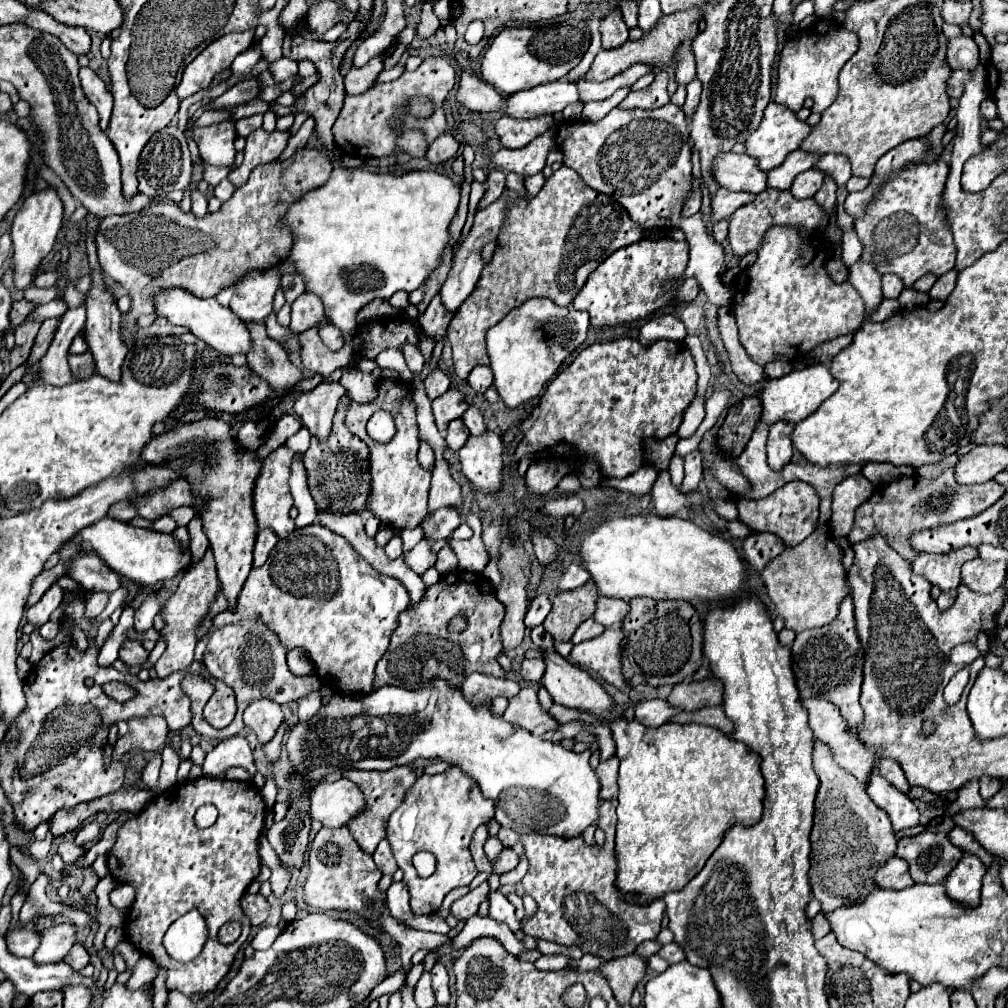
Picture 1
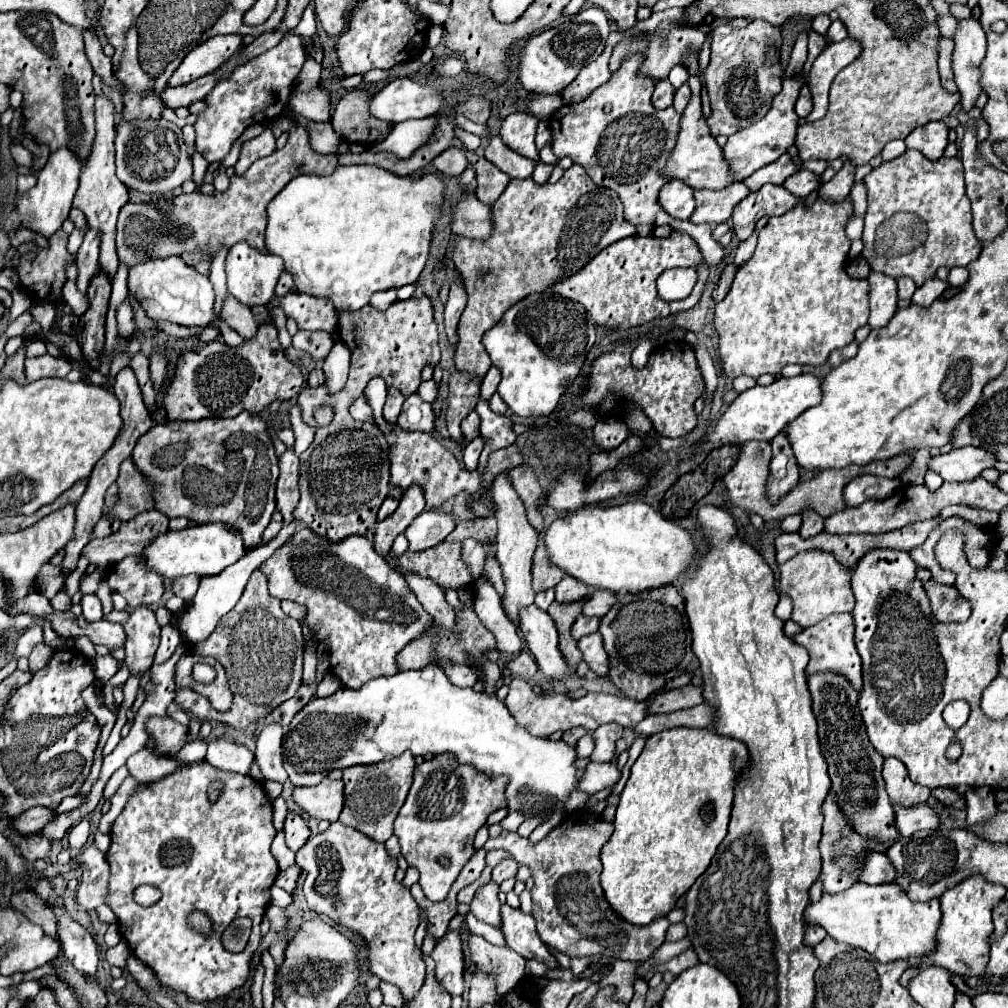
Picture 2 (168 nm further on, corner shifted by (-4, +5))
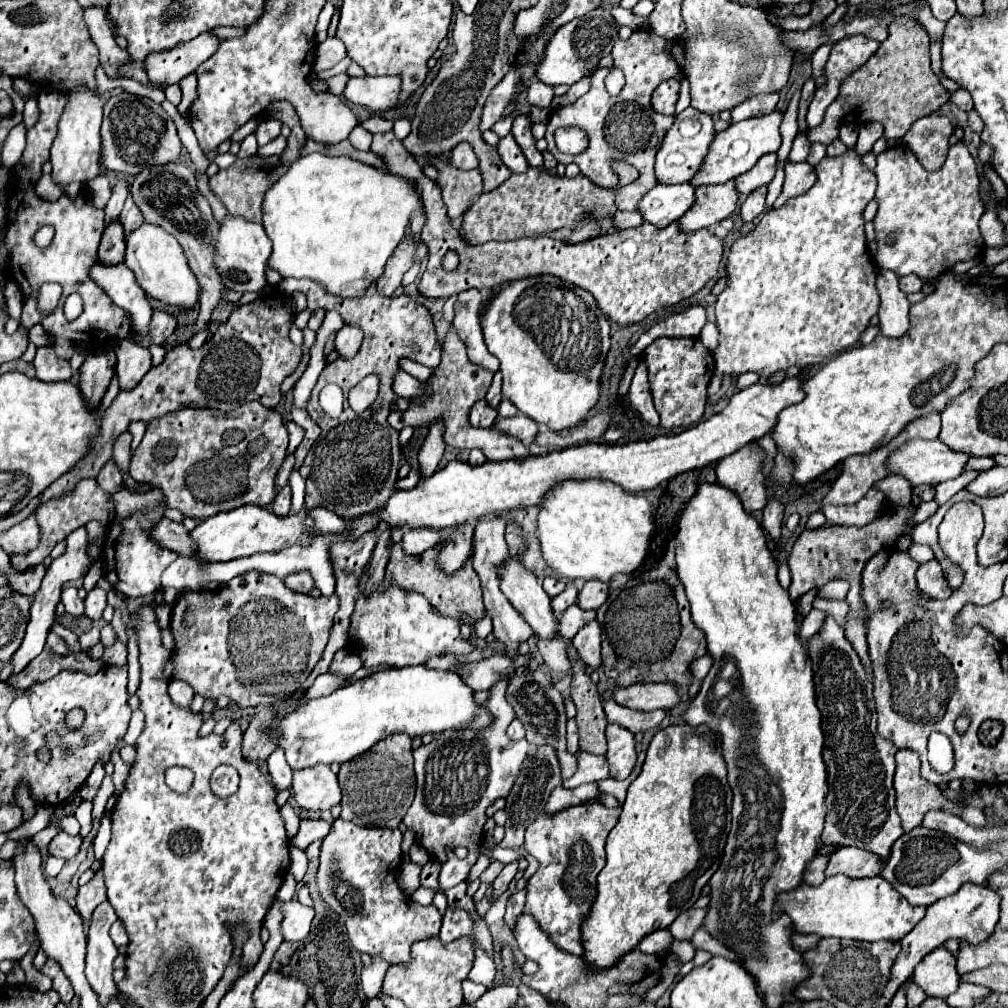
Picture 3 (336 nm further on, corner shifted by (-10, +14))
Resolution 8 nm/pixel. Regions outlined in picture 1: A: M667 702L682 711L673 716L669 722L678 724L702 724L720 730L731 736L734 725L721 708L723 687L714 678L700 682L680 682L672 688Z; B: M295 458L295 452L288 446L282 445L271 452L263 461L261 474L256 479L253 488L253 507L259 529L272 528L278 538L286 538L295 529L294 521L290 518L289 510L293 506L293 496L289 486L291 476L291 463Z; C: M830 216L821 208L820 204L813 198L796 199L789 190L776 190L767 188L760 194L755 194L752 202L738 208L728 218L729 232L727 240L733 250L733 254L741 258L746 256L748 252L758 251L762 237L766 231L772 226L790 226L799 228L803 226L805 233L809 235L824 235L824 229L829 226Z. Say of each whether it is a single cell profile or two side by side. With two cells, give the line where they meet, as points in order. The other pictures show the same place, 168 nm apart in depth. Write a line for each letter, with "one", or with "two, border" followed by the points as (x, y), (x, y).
A: two, border (720, 705), (701, 707), (682, 710)
B: one
C: one

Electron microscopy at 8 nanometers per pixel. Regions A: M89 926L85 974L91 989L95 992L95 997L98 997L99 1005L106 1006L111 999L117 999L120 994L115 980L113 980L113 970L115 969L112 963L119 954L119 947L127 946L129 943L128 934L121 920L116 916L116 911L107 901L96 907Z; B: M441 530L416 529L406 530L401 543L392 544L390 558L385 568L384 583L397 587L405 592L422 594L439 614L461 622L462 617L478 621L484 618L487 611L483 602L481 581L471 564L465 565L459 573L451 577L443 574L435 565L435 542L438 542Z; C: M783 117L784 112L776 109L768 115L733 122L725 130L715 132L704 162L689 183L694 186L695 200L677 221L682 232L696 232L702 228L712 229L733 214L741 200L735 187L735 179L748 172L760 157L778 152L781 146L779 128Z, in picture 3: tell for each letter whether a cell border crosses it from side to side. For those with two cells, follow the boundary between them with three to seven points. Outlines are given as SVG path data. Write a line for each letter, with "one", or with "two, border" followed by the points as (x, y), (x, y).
A: two, border (119, 919), (108, 931), (111, 939), (118, 947)
B: two, border (401, 543), (401, 549), (406, 554), (412, 555), (418, 555), (426, 549), (433, 548)
C: two, border (734, 180), (729, 179), (723, 183), (713, 185), (699, 185), (695, 189)

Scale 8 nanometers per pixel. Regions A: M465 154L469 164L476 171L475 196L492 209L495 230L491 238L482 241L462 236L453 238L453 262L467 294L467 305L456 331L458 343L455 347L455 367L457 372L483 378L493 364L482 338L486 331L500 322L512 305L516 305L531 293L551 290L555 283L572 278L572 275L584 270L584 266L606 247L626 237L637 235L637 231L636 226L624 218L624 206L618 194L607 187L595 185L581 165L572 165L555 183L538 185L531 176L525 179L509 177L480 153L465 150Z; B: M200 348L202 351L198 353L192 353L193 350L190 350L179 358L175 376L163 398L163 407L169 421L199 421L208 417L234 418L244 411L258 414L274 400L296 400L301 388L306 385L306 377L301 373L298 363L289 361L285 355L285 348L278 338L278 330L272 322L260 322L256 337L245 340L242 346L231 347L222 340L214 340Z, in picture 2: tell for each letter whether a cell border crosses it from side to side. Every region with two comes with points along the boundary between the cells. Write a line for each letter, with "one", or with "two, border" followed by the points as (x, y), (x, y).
A: two, border (511, 178), (501, 193), (491, 207)
B: one

